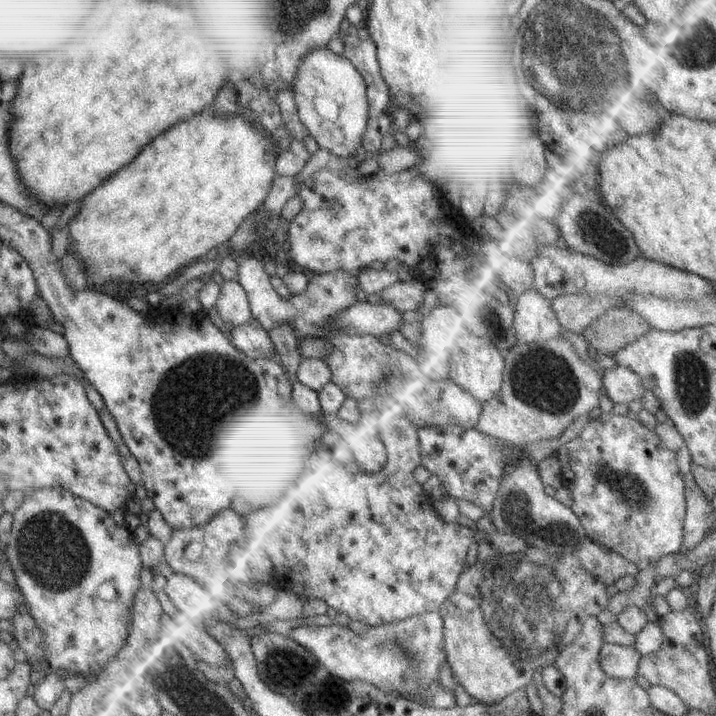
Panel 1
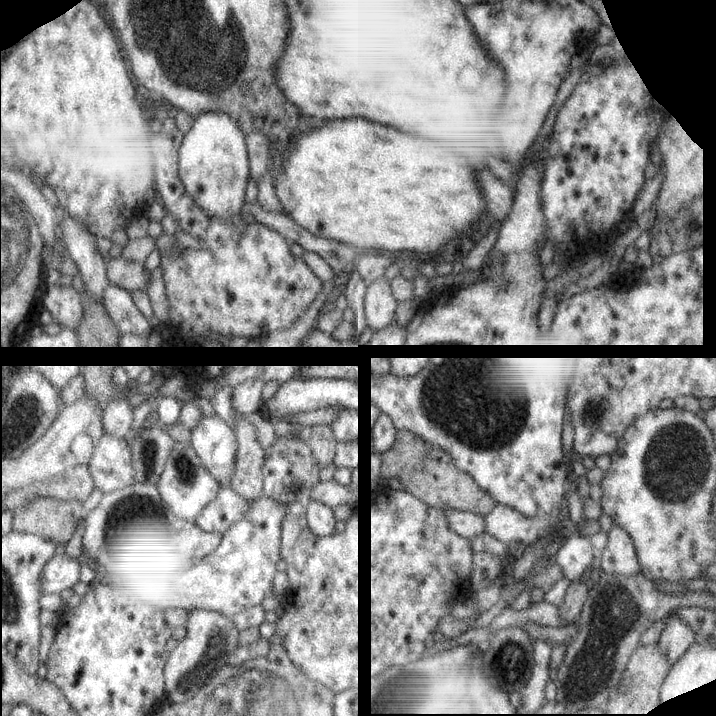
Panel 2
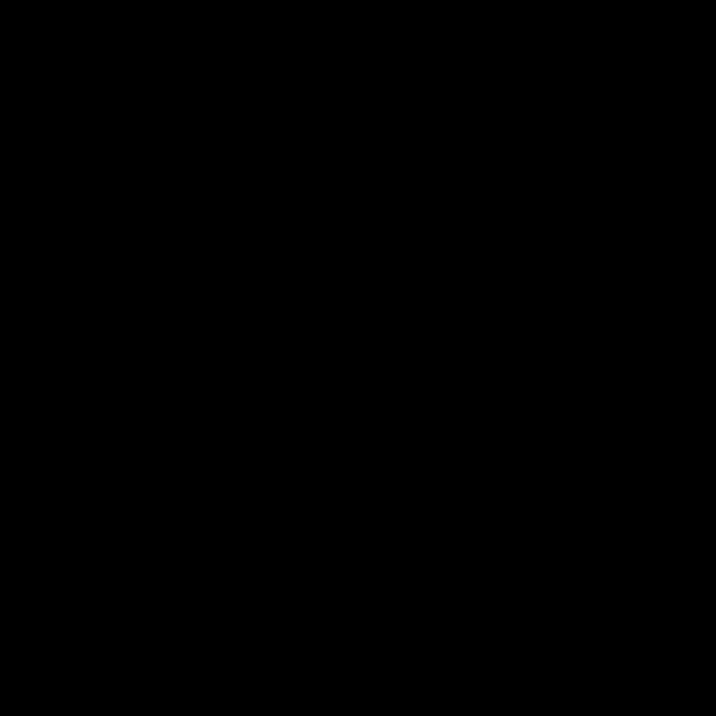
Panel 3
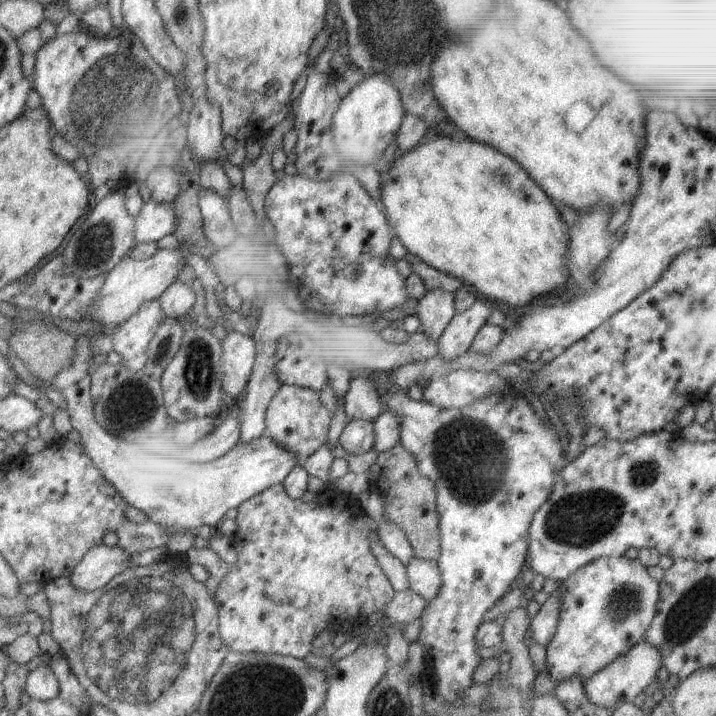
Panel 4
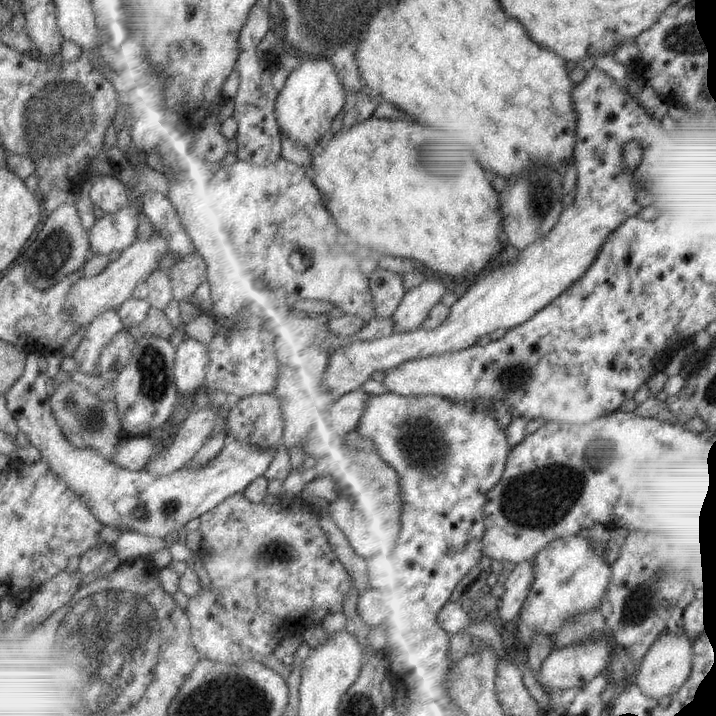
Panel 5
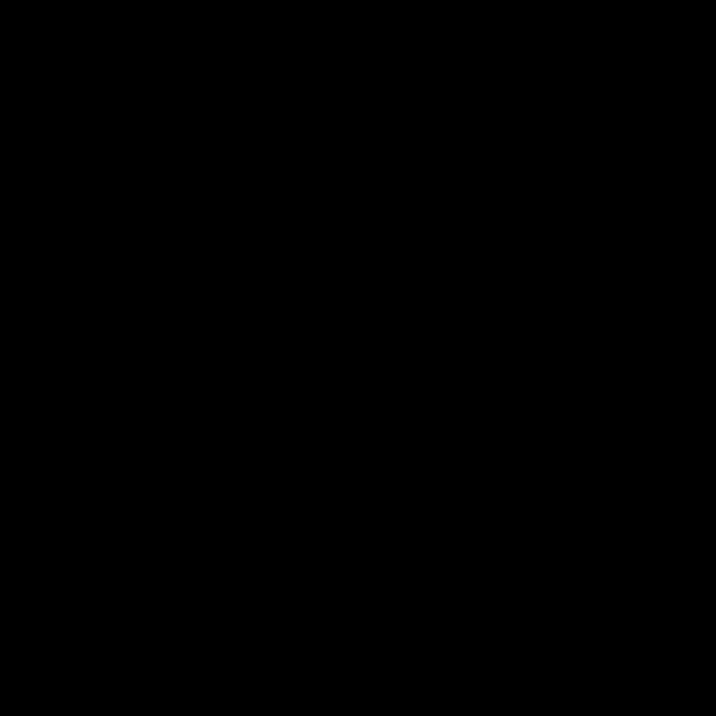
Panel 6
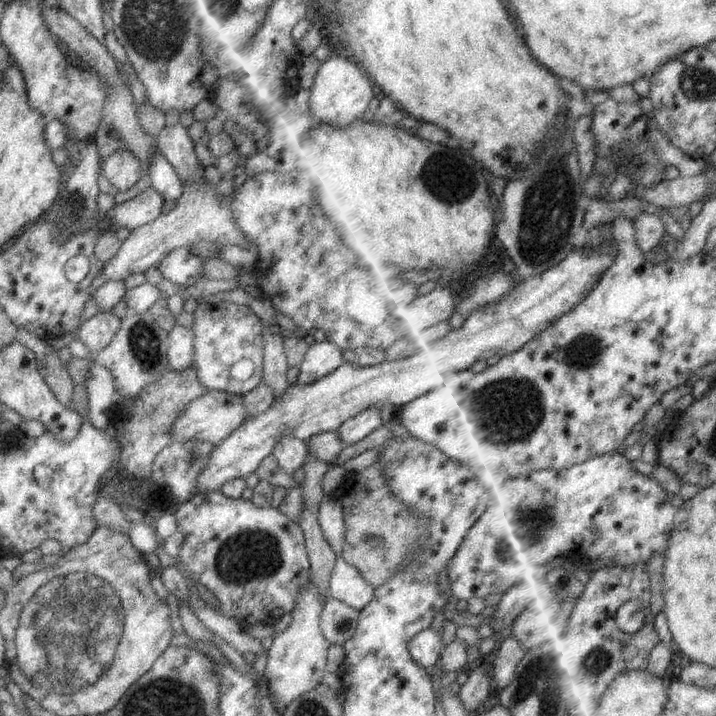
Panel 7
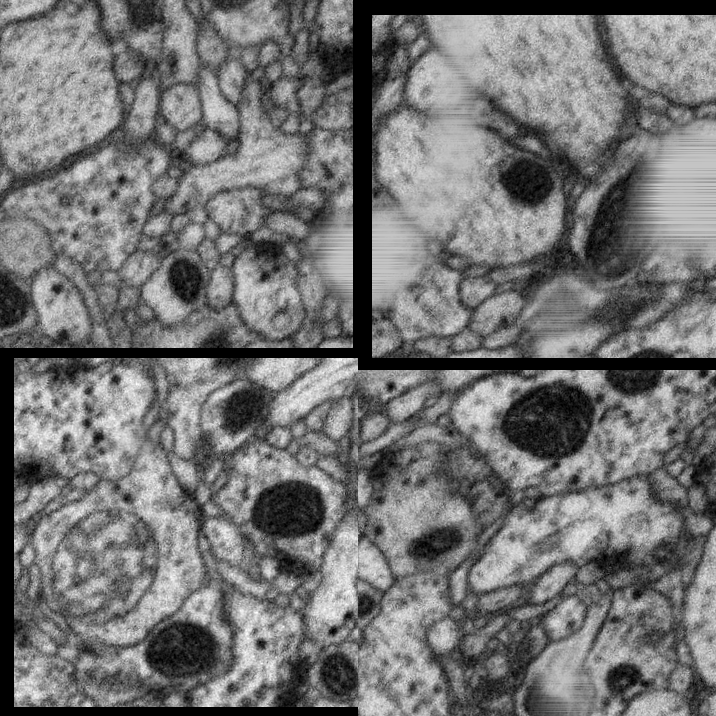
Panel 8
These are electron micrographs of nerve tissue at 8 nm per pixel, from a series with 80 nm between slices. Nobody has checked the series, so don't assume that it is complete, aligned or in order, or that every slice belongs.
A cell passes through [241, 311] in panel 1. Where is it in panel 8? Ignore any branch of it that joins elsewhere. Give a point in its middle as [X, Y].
[499, 309]

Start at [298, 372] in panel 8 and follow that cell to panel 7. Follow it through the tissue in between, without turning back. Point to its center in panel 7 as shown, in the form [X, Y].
[213, 418]

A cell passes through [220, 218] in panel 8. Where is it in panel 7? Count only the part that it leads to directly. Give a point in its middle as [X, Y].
[180, 267]

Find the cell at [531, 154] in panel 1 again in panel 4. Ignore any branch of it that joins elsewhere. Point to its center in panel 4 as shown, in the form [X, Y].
[164, 184]

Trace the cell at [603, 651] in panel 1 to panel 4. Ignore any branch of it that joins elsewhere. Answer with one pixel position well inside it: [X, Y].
[43, 684]

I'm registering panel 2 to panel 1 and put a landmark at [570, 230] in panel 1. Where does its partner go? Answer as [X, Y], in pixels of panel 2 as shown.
[46, 409]

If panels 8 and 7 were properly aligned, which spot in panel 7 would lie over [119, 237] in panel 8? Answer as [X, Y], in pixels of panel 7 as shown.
[73, 302]

